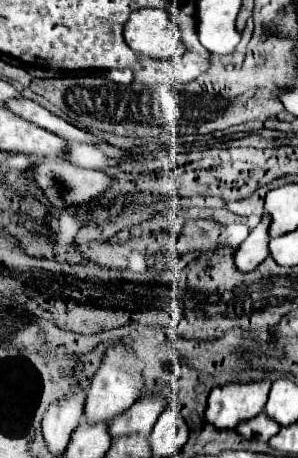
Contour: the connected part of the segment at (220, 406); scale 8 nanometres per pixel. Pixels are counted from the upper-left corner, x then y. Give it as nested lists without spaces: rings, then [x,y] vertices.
[[[269,377],[249,383],[231,381],[219,385],[209,395],[205,421],[213,423],[217,429],[235,429],[237,423],[255,417],[265,407],[269,389],[271,389]]]

